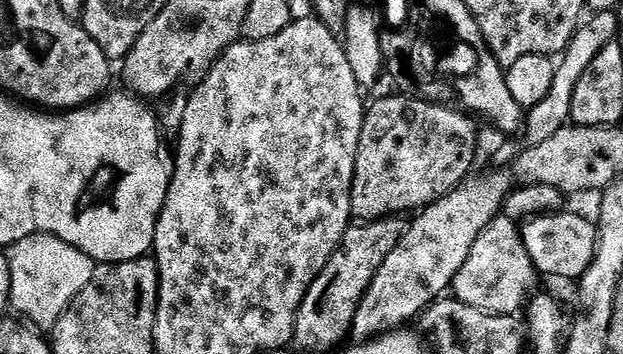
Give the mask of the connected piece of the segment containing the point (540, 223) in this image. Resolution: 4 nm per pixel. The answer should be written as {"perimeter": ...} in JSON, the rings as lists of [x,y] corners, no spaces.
{"perimeter":[[[564,212],[542,214],[527,220],[520,229],[521,239],[541,276],[550,275],[576,281],[593,261],[598,246],[597,226],[576,213]]]}

